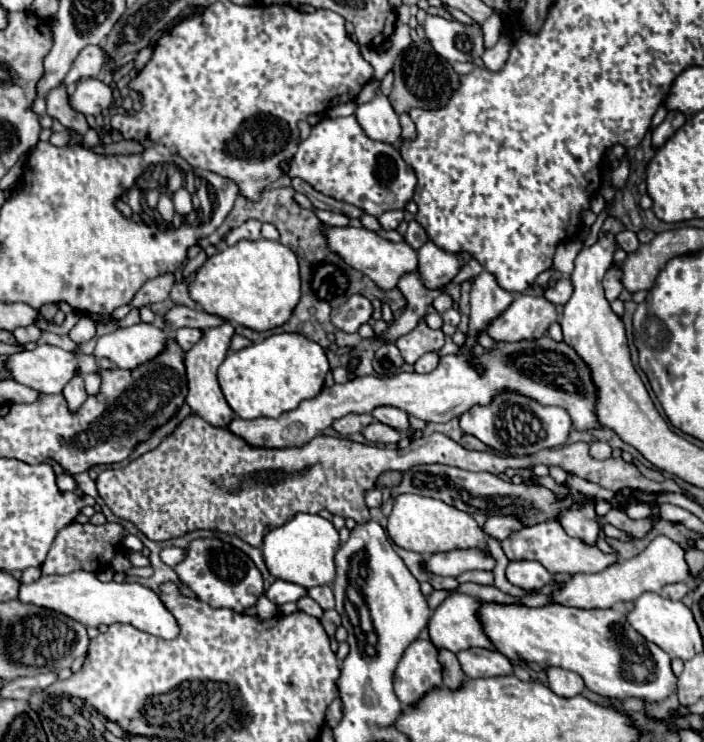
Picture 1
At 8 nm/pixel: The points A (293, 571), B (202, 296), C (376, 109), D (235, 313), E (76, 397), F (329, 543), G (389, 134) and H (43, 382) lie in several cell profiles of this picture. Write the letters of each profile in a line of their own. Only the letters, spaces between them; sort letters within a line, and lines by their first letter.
A F
B D
C G
E
H

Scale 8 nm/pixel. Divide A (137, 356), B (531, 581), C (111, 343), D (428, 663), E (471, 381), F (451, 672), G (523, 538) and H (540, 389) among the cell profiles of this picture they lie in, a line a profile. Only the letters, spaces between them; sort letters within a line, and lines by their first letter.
A C
B
D
E H
F
G

